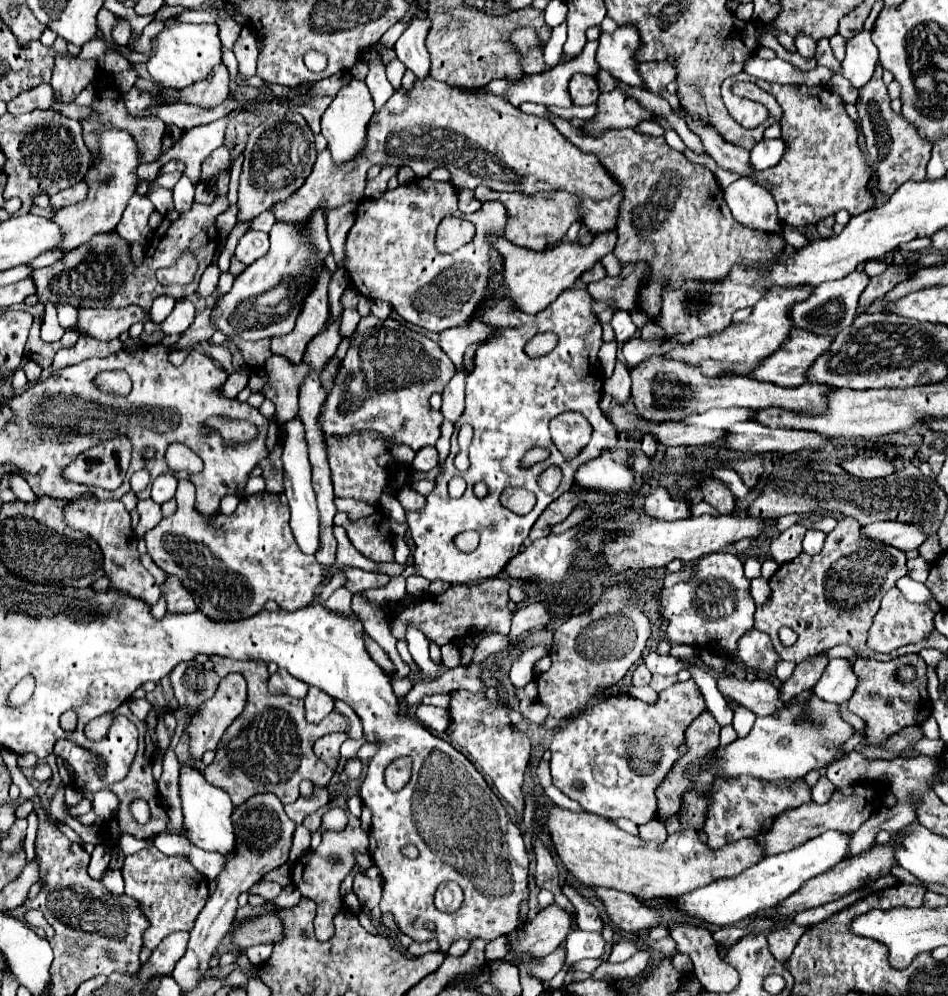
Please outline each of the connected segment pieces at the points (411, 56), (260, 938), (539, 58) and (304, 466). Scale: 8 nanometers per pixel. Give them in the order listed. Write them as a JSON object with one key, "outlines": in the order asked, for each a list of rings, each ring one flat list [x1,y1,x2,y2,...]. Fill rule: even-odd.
{"outlines":[[[415,16,409,22,407,30,403,32,403,36,395,44,397,58,409,70,413,70,419,80,423,80,423,78,429,76,429,52,425,48,425,38,429,34,429,28,431,28,429,18]],[[253,916,253,920,245,920,245,924,237,924,233,928,231,942,239,948,249,948,255,944,275,944,283,938,283,926,277,916]],[[533,28,513,30,513,34,509,36,509,42,517,48,521,68,525,74,551,70,543,60,543,46,541,46,541,40,537,38,537,32]],[[293,418,283,426,283,466,285,466,285,496,291,506,291,530,305,554,315,554,319,550,319,510,315,502,315,492,311,488,311,466,307,460,307,446,303,438,303,424,299,418]]]}

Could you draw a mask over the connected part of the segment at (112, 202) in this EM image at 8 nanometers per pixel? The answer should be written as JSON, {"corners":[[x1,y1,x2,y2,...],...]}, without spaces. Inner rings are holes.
{"corners":[[103,128,99,132,99,142,101,142,101,158,93,162,93,166,89,168,89,172,85,176,87,182,89,182,87,200,75,204,75,206,65,206,65,208,57,210,51,216,51,220,57,222,57,226,63,232,61,244,57,244,57,248,53,248,53,250,71,252,77,246,89,242,89,238,93,234,111,232,119,224,121,214,123,214,123,210,127,206,127,200,137,190,137,186,135,186,135,182,137,182,135,170,139,166,139,154,137,154,137,144,135,144,133,136,129,136,127,132,117,130,117,128,111,128,111,130],[107,176,111,176,111,182,107,186,103,186,101,180,107,178]]}

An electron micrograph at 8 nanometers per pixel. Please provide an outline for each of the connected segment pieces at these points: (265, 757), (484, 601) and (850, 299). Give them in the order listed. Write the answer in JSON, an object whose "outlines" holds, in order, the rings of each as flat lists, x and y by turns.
{"outlines":[[[213,656,211,662,215,664,219,678,237,672,247,680,247,704,221,736,215,750,215,760,203,770,205,780,225,790,235,806,243,804,257,792,273,792,283,804,289,804,299,798,299,784,303,780,311,780,313,784,327,782,327,766,315,756,313,744,323,734,343,732,343,728,347,728,347,718,333,710,319,724,307,722,303,700,291,696,273,696,267,690,267,664,261,664,259,660,237,662]],[[493,576,489,580,483,580,479,584,467,584,467,586,451,586,445,594,441,596,427,596,421,598,417,602,417,606,413,608,405,608,403,612,395,614,395,622,391,620,391,632,395,638,405,638,405,624,407,622,413,622,429,640,435,640,439,646,451,642,455,636,465,636,467,632,471,632,473,628,488,628,494,633,500,633,507,635,511,628,512,611,507,608,509,604,509,582,501,576]],[[851,272,849,276,841,278,841,280,833,280,833,282,827,282,827,284,821,284,817,286,809,300,803,300,803,302,797,302,789,316,793,316,793,324,797,328,803,328,803,330,809,330,817,336,829,336,829,338,835,338,839,334,839,330,847,328,849,326,849,318,855,316,855,310,859,306,859,296,861,292,867,288,869,284,869,276,865,272]]]}

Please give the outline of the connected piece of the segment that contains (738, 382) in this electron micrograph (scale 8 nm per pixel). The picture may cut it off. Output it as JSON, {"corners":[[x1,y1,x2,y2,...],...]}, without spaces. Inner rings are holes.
{"corners":[[649,356,639,366,631,370,631,402,635,404,635,410,641,418,651,422,667,422,673,418,687,418,693,414,703,414,711,408,769,408,769,406,781,406,785,410,805,412,805,414,819,414,825,412,825,392,829,392,829,386,823,384,803,384,795,390,781,388,775,384,759,382,747,376,721,376,721,378,707,378,699,372,699,368,693,368,691,364,681,364,675,360,665,360,663,356]]}

